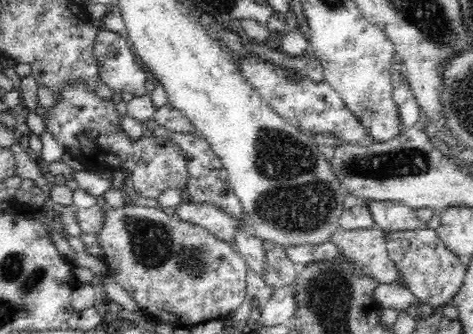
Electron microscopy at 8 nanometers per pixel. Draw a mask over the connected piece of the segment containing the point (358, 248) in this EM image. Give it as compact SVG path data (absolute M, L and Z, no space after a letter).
M339 227L334 234L330 234L330 240L340 247L348 260L360 267L361 274L374 278L378 284L405 287L394 261L390 260L386 248L387 237L379 227L358 230Z

